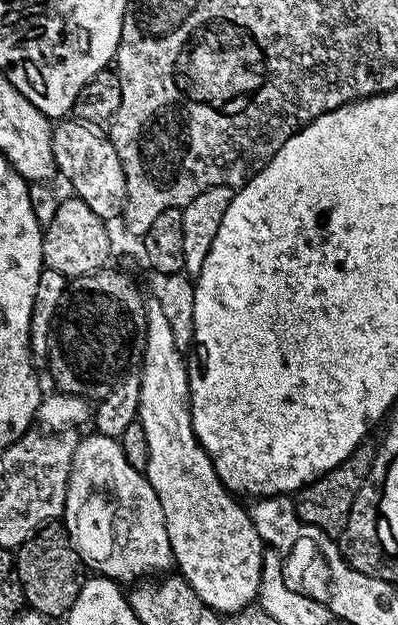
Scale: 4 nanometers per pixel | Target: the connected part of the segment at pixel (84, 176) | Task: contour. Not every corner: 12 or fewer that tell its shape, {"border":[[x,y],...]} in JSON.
{"border":[[53,125],[59,177],[101,220],[117,221],[128,186],[97,127]]}

